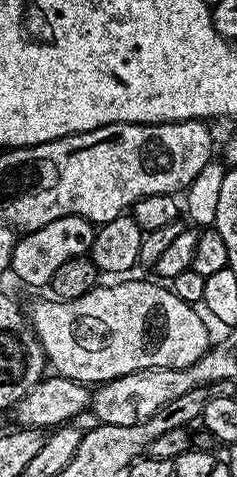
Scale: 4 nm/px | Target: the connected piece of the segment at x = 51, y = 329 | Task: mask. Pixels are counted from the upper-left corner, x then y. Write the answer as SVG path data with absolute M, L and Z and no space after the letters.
M132 280L129 284L112 284L109 288L97 286L82 294L82 298L40 300L30 308L30 323L36 331L47 363L57 373L79 384L99 386L106 380L117 380L122 374L130 374L143 368L185 368L210 347L205 317L199 316L193 305L182 302L172 293L171 287L163 283L151 284L148 280Z

